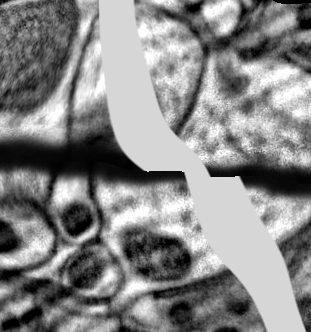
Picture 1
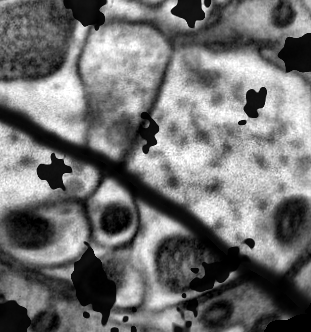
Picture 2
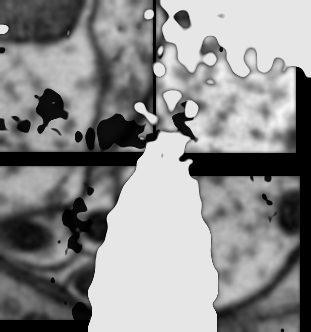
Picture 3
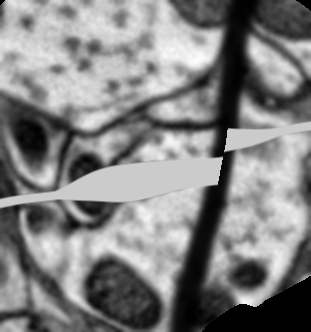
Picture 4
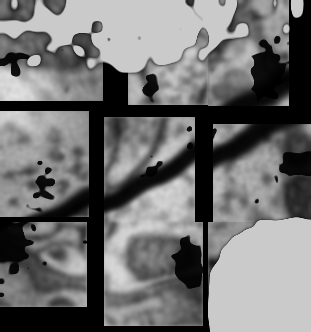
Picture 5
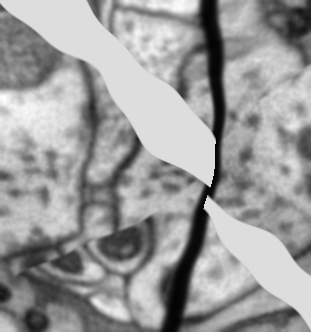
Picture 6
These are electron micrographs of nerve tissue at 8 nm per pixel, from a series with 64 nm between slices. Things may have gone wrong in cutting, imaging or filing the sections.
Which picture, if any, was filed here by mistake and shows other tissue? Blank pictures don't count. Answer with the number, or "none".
none

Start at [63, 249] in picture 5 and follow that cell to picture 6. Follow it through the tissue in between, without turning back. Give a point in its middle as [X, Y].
[115, 308]

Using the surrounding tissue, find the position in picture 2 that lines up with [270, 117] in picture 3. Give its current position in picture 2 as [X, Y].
[276, 145]

